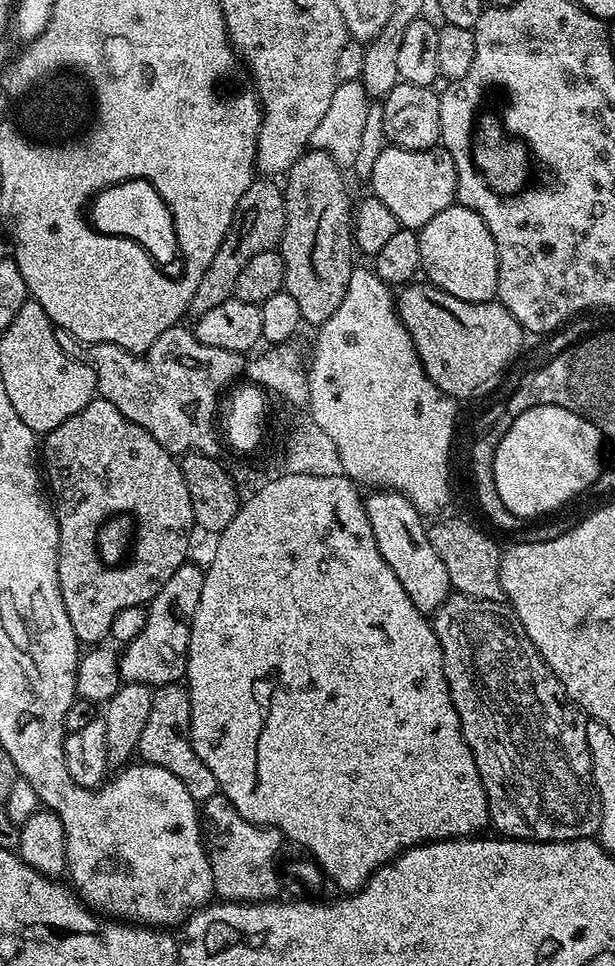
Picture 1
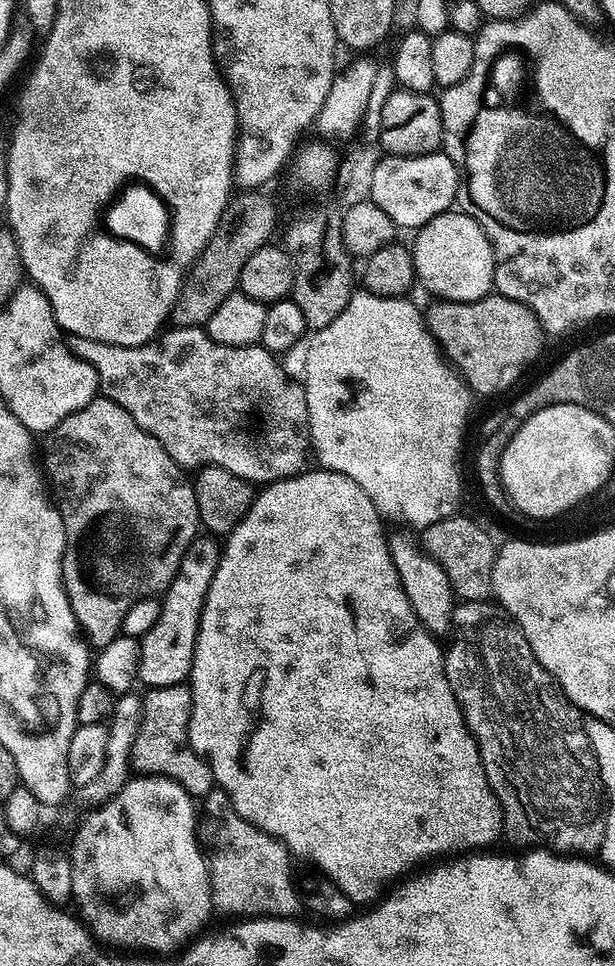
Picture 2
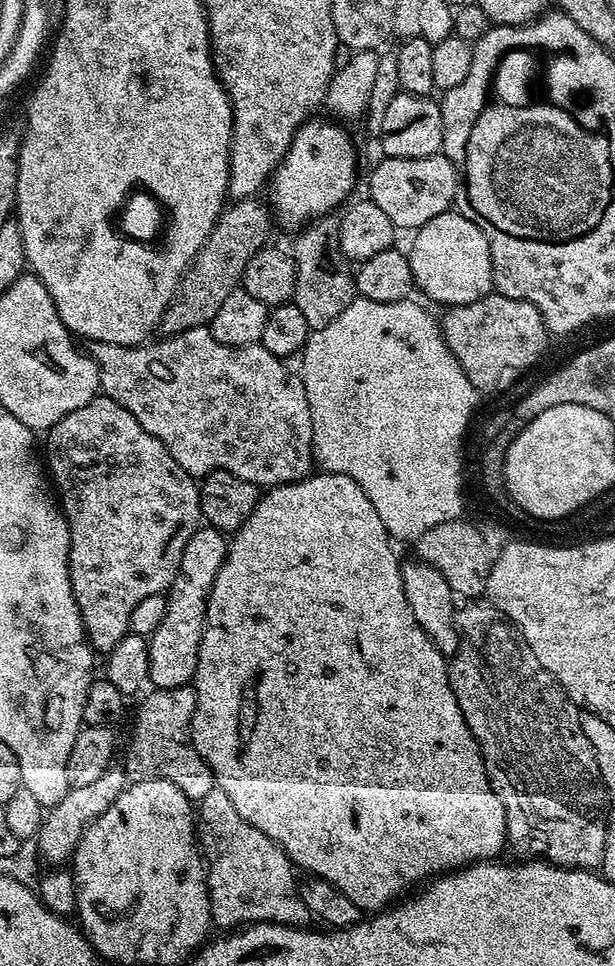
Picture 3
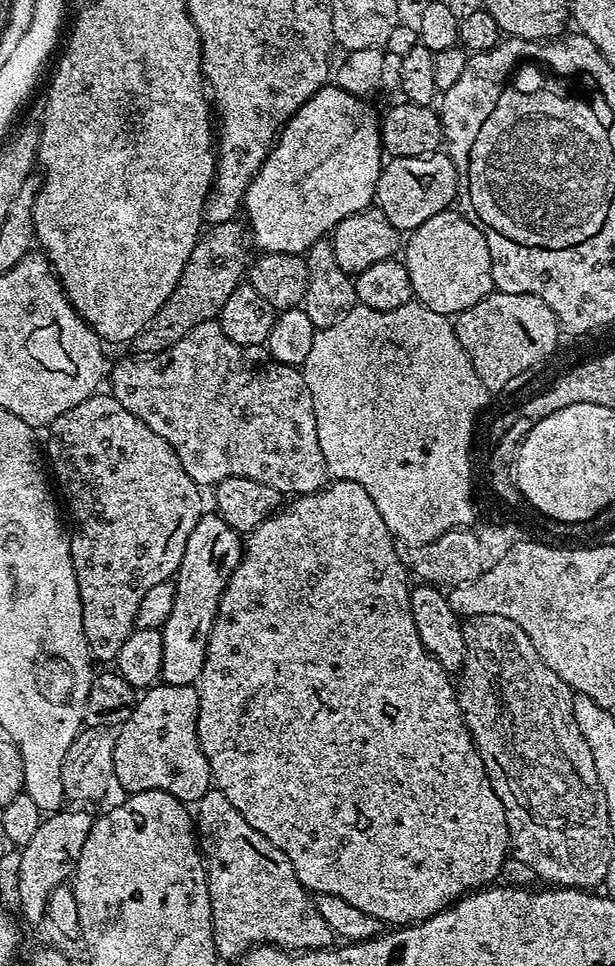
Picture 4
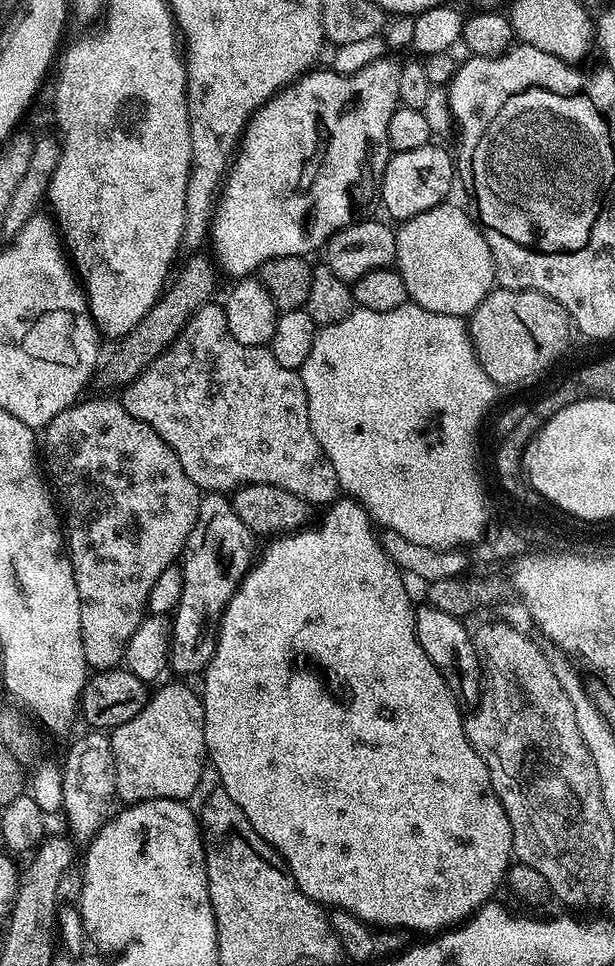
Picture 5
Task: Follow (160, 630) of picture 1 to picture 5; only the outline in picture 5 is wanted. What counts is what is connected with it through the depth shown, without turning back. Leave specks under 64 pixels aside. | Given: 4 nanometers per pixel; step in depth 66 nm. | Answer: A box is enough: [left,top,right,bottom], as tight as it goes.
[170,494,254,676]

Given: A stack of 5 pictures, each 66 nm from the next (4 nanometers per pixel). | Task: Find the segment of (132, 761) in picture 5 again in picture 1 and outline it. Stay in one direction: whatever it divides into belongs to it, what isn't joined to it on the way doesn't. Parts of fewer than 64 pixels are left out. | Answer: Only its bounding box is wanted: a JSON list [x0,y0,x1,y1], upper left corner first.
[138,683,218,802]

